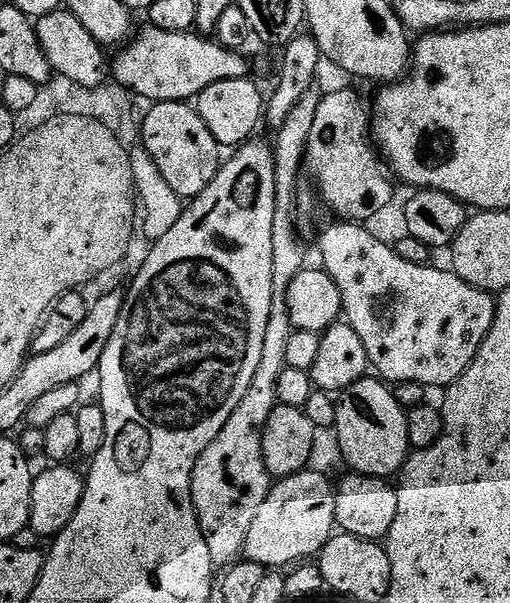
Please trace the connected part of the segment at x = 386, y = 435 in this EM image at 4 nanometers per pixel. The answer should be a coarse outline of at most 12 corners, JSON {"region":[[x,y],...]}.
{"region":[[377,378],[340,393],[336,432],[358,476],[396,477],[406,409]]}

